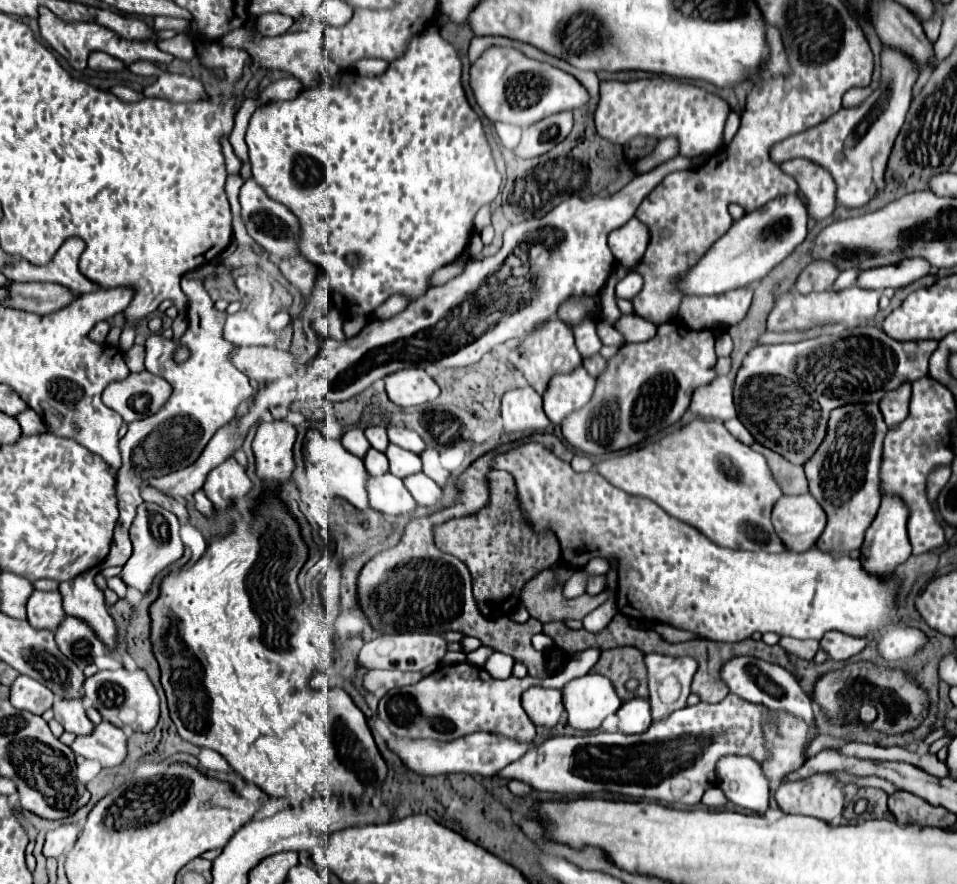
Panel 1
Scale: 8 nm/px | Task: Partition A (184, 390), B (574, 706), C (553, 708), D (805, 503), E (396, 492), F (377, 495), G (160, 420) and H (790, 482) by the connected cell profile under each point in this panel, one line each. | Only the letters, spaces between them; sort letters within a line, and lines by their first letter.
A G
B
C
D
E F
H

